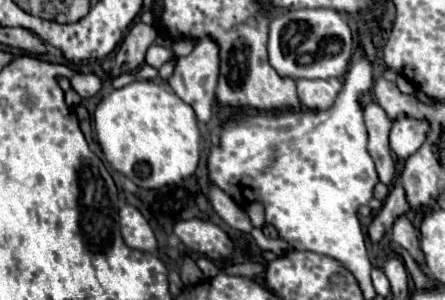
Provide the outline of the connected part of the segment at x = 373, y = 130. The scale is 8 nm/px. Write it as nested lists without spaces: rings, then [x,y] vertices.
[[[370,103],[364,109],[364,123],[368,129],[368,151],[376,163],[378,179],[384,185],[390,185],[394,179],[394,159],[390,153],[388,135],[392,129],[392,119],[386,115],[386,111],[378,103]]]

